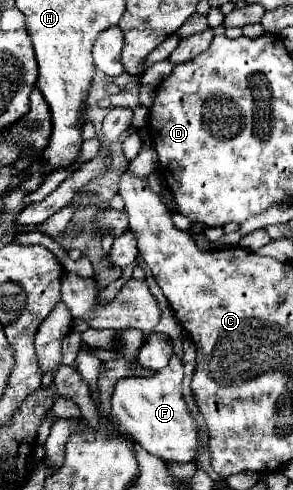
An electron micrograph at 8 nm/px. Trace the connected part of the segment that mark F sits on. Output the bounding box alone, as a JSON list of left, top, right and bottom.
[111,356,199,462]

